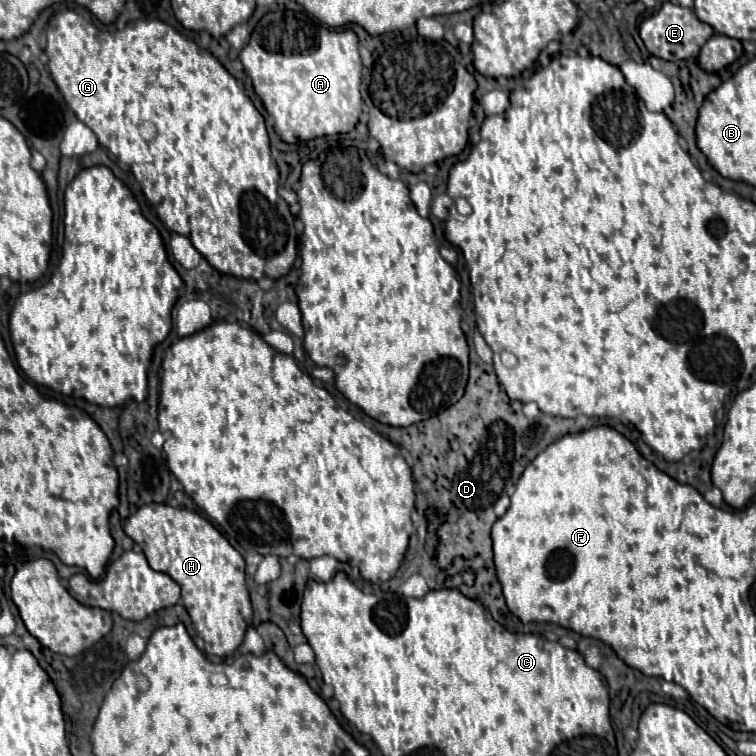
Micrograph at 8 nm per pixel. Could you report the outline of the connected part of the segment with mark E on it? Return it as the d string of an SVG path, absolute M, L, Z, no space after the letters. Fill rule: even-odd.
M665 3L655 15L651 15L649 19L645 19L639 27L639 35L645 43L645 47L649 49L649 53L653 53L655 57L661 57L665 61L681 61L681 59L689 59L689 57L697 57L701 45L713 35L713 27L699 21L693 13L693 9L683 9L679 5L673 3Z

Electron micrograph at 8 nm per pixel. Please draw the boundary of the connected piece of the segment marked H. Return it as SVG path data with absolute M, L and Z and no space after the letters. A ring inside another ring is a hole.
M143 505L123 521L125 533L141 547L153 571L167 573L181 587L181 601L205 641L205 653L233 657L245 631L253 625L253 609L245 587L245 561L229 541L201 515L169 505Z

